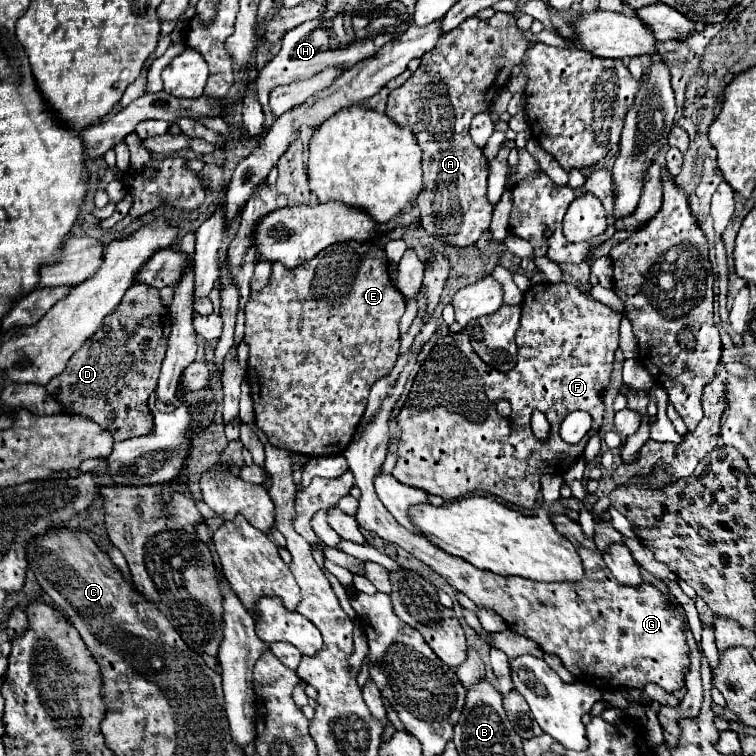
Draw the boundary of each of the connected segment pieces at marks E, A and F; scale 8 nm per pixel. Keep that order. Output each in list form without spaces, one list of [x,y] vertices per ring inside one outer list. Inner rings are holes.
[[[359,242],[333,244],[297,268],[287,268],[287,266],[275,262],[267,286],[259,292],[251,292],[251,296],[249,296],[249,302],[245,306],[247,324],[245,324],[245,338],[243,338],[245,344],[249,346],[247,380],[251,384],[251,398],[255,404],[255,424],[259,426],[259,430],[265,432],[269,444],[289,450],[293,454],[303,454],[303,456],[343,454],[347,450],[349,442],[353,440],[359,420],[363,418],[363,412],[367,406],[367,392],[371,390],[371,384],[375,384],[375,380],[385,376],[395,366],[397,352],[399,352],[399,320],[401,320],[403,312],[405,312],[405,298],[391,282],[385,250],[377,244],[371,244],[371,242],[369,244],[359,244]]]
[[[497,12],[489,20],[479,20],[477,16],[467,18],[463,24],[459,24],[459,28],[441,36],[439,44],[431,52],[423,54],[421,66],[413,72],[413,76],[387,98],[387,116],[399,126],[413,130],[423,150],[423,188],[417,198],[421,210],[421,226],[427,230],[427,234],[445,244],[471,246],[483,232],[489,230],[493,204],[487,200],[487,158],[483,156],[483,150],[473,144],[469,136],[469,124],[475,114],[491,108],[495,96],[505,88],[513,66],[521,62],[527,44],[529,42],[525,32],[517,28],[511,14]]]
[[[535,284],[525,292],[523,298],[521,326],[515,335],[519,346],[519,360],[511,372],[497,372],[475,354],[465,334],[441,336],[431,350],[429,358],[419,368],[413,388],[401,410],[397,424],[401,428],[401,442],[397,448],[397,464],[393,476],[405,486],[421,488],[429,494],[437,494],[443,500],[457,500],[471,492],[493,494],[519,508],[533,508],[539,494],[539,480],[543,474],[563,476],[571,462],[583,456],[585,444],[593,430],[579,442],[567,444],[559,436],[563,418],[575,410],[589,412],[593,424],[603,420],[603,390],[609,384],[613,354],[619,348],[619,324],[621,316],[591,296],[581,294],[571,284]],[[507,400],[513,408],[513,416],[507,420],[497,414],[495,404]],[[541,410],[551,422],[551,436],[547,442],[539,442],[531,432],[531,412]]]

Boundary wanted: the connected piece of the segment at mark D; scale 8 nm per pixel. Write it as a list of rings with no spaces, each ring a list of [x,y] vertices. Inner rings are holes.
[[[133,284],[123,296],[123,304],[103,318],[97,332],[69,358],[67,368],[45,386],[49,396],[59,400],[69,414],[79,414],[107,428],[113,440],[149,434],[153,416],[147,402],[159,378],[169,330],[171,316],[161,304],[159,290],[147,284]]]

